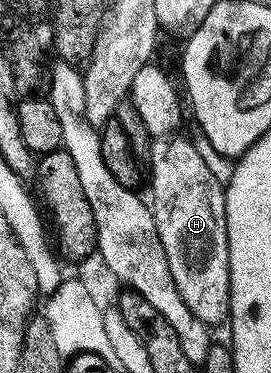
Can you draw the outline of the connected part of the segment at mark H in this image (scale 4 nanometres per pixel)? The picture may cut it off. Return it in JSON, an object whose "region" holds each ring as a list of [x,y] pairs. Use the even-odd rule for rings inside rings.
{"region":[[[167,135],[161,139],[151,140],[148,146],[148,158],[150,157],[150,197],[148,196],[148,204],[151,213],[154,214],[156,235],[160,235],[160,243],[164,247],[164,255],[168,259],[168,271],[172,275],[172,283],[176,287],[176,291],[180,293],[180,299],[184,299],[184,303],[188,305],[188,311],[192,311],[196,320],[204,322],[208,327],[215,327],[214,325],[220,324],[221,321],[223,324],[230,316],[230,260],[228,259],[228,241],[226,239],[226,198],[223,186],[218,185],[216,179],[212,177],[207,164],[197,154],[193,142],[185,136],[184,138],[176,136]]]}

